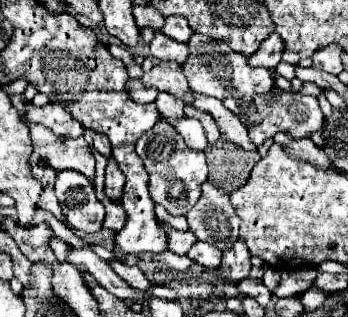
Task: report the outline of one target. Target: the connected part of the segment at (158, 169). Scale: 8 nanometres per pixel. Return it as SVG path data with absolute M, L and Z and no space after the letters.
M160 120L150 132L144 132L142 138L136 142L136 154L144 160L146 172L150 176L148 188L152 202L156 206L164 206L166 212L172 216L186 214L200 198L202 184L208 180L208 166L204 152L188 148L184 138L176 132L176 128Z

